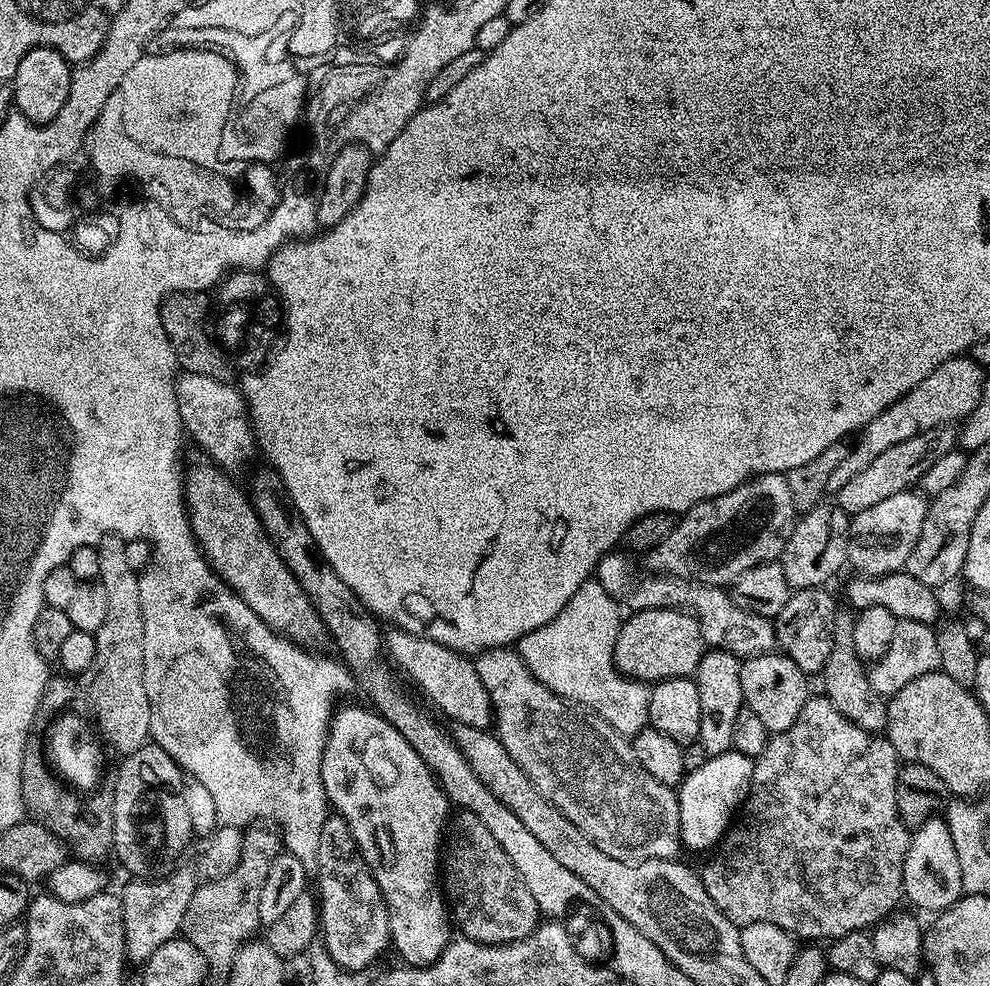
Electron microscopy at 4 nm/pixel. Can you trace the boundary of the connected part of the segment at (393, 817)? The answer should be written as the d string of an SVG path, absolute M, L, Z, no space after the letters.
M352 704L349 708L340 706L335 709L328 733L328 741L322 754L322 766L320 767L324 797L327 798L329 805L344 819L346 826L350 826L354 842L358 846L362 858L368 864L369 870L372 871L372 876L378 882L378 890L382 890L390 918L391 947L394 952L396 948L397 954L404 959L401 961L405 965L425 968L427 964L436 961L442 954L442 950L446 950L449 940L453 939L454 936L454 928L450 923L450 909L442 891L442 833L445 831L446 821L449 819L450 805L446 794L440 788L440 783L436 781L436 777L428 769L426 762L422 762L422 758L418 758L418 754L414 754L414 746L410 746L410 742L406 742L406 738L402 738L402 734L398 734L398 730L394 730L394 726L390 726L390 722L386 722L386 718L382 718L379 712L368 706L363 707L359 708L358 705Z

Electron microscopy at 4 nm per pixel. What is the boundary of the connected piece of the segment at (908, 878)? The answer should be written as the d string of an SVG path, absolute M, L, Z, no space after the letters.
M931 818L911 833L908 842L908 853L904 863L904 896L916 908L924 912L939 914L951 908L952 903L965 895L962 886L962 866L958 866L958 853L954 850L954 842L950 838L947 819Z

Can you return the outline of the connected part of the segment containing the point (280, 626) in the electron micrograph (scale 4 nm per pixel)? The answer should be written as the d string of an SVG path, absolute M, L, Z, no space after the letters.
M211 462L196 464L192 469L187 469L184 476L184 502L188 509L188 521L192 532L196 536L196 543L199 544L208 564L213 568L225 582L232 587L232 590L246 602L248 606L264 622L269 624L275 632L309 650L319 649L319 644L326 640L324 623L320 615L314 610L310 598L298 586L294 574L282 562L275 544L268 537L268 531L262 526L256 509L252 507L251 499L231 480L229 473L223 468L217 468Z

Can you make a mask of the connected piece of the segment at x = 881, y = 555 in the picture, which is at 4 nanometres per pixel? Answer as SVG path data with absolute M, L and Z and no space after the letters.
M909 490L885 498L870 506L870 510L855 513L848 526L848 564L866 576L885 576L901 571L922 534L928 505L929 501L919 491Z

